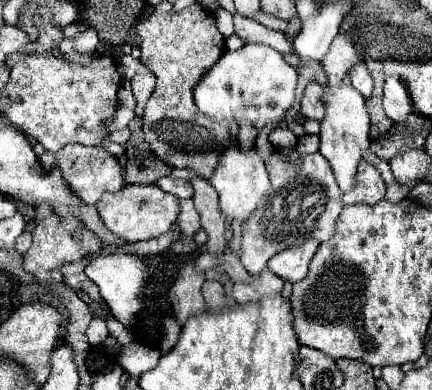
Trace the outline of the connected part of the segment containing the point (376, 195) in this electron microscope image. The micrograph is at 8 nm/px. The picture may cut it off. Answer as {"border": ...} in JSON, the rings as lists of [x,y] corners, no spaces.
{"border":[[[361,160],[353,190],[355,190],[355,198],[357,198],[355,202],[369,200],[369,204],[375,204],[375,202],[383,200],[385,198],[385,182],[381,178],[381,172],[367,160]]]}

